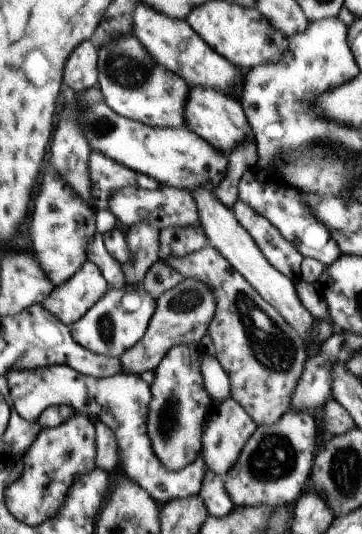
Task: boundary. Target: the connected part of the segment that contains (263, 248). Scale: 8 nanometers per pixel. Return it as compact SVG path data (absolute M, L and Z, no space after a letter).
M242 200L232 206L232 213L241 228L247 231L251 240L269 264L285 278L296 284L302 280L300 262L302 256L277 232L277 229Z

